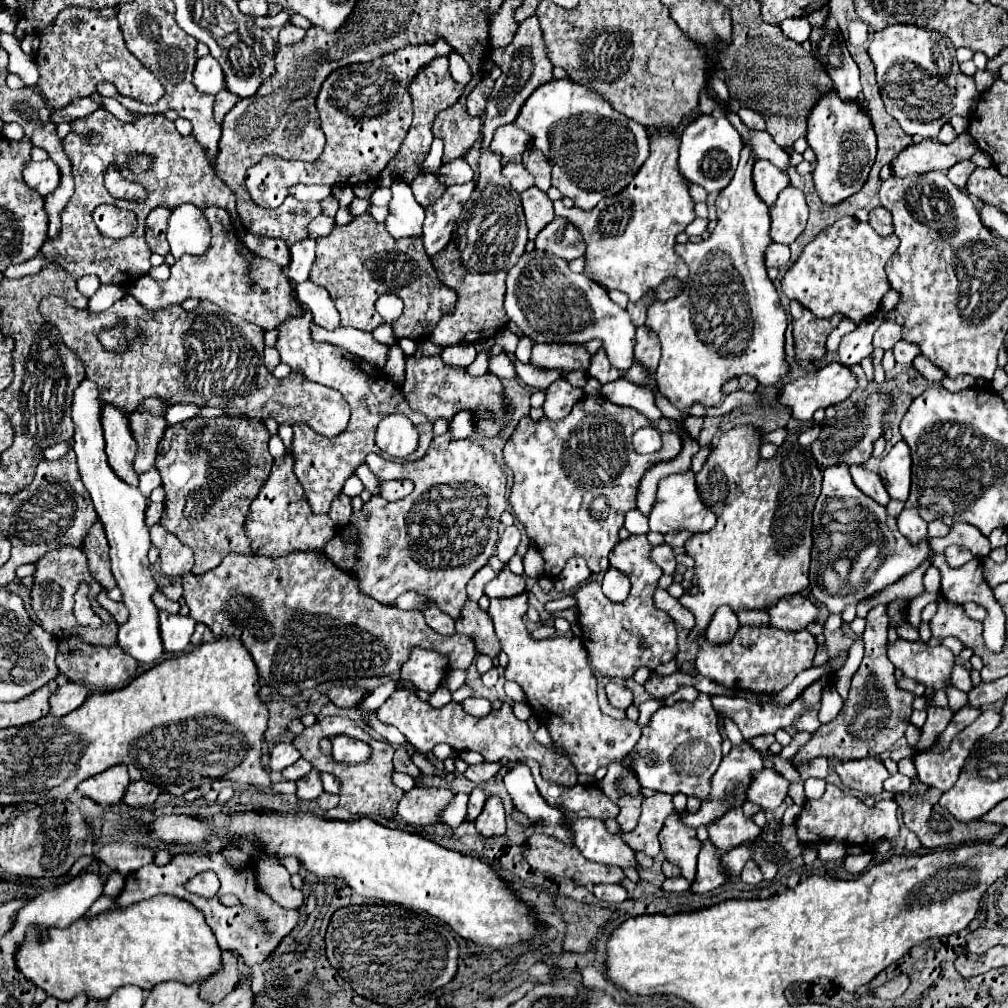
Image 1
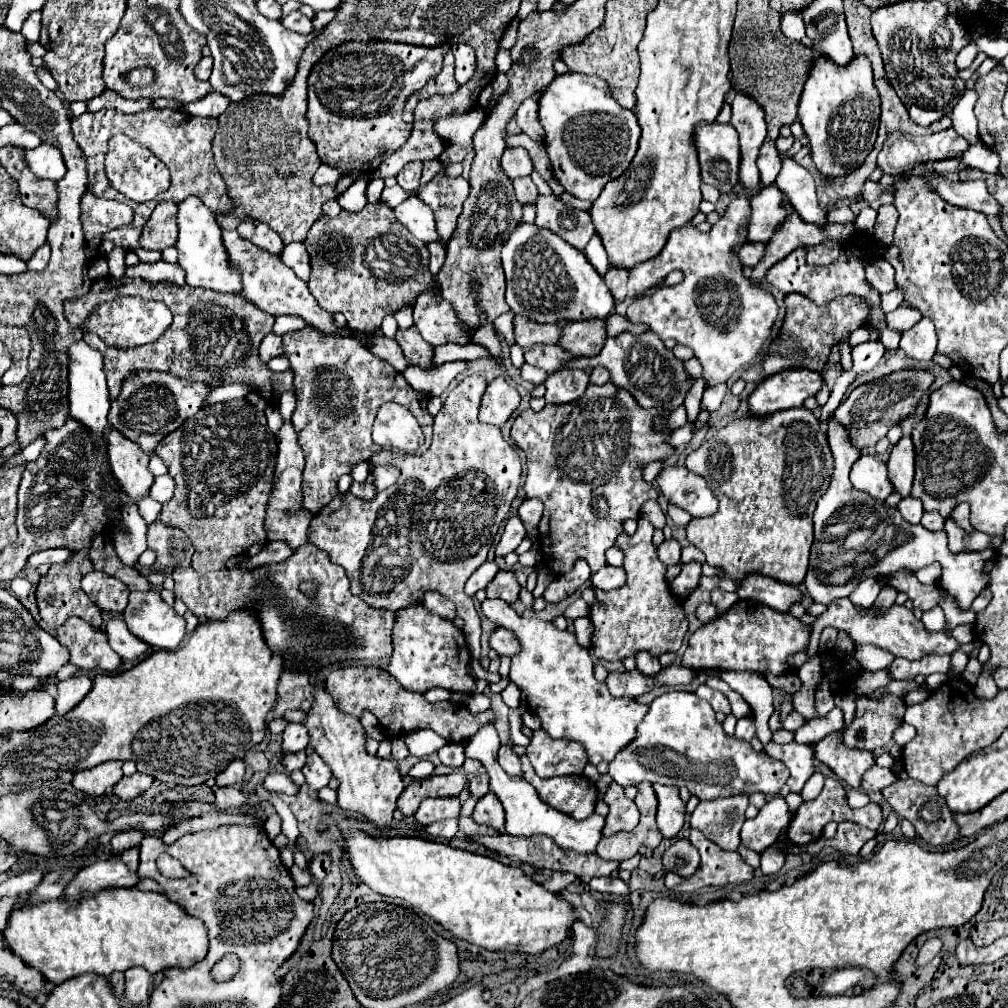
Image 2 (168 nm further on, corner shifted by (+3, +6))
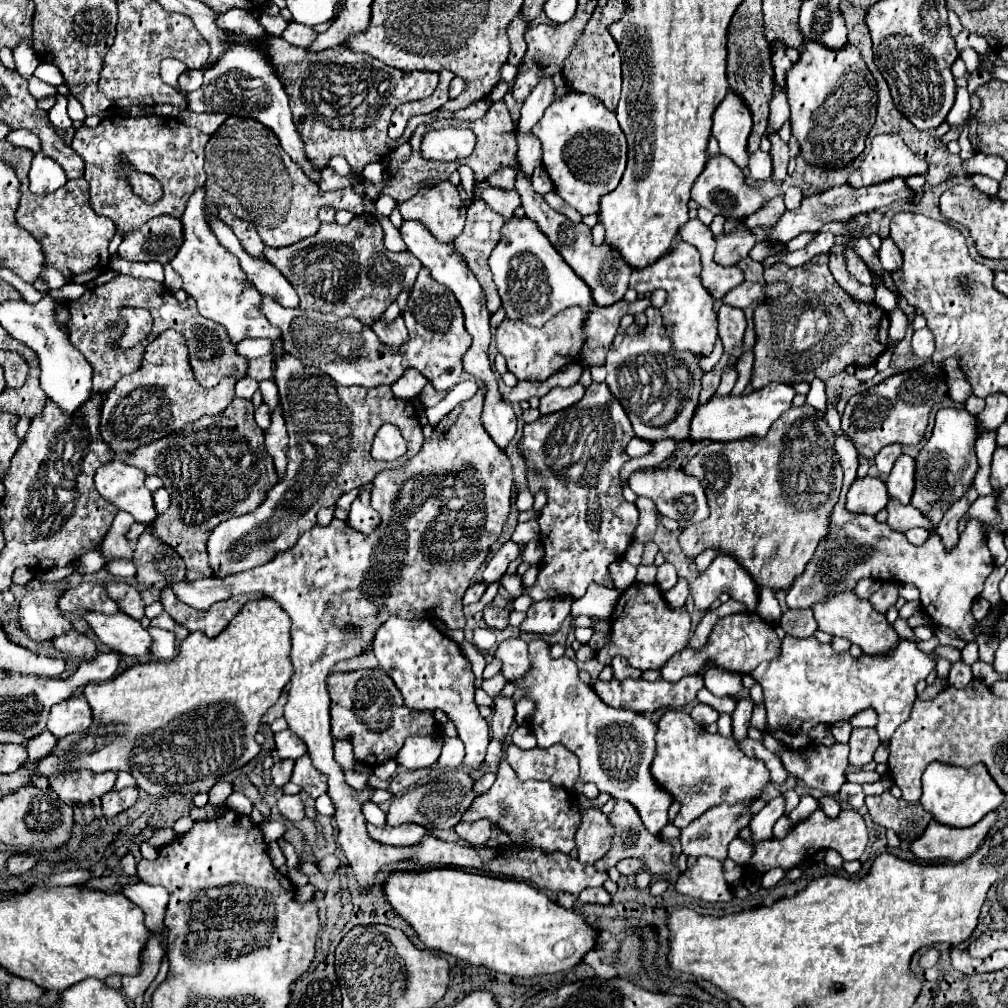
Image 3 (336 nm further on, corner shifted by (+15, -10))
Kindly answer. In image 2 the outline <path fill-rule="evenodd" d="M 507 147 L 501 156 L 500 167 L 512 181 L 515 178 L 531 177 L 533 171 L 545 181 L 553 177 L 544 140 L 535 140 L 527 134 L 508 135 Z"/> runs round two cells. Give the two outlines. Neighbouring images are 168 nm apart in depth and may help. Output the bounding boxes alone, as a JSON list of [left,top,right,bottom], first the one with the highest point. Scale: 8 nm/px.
[[505,134,553,181],[500,147,535,181]]

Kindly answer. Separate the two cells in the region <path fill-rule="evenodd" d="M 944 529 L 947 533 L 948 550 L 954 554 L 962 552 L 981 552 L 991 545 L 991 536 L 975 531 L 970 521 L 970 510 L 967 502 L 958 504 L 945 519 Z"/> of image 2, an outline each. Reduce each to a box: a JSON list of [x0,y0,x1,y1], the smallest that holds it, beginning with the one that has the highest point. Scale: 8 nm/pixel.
[[949,502,975,533],[944,519,991,554]]

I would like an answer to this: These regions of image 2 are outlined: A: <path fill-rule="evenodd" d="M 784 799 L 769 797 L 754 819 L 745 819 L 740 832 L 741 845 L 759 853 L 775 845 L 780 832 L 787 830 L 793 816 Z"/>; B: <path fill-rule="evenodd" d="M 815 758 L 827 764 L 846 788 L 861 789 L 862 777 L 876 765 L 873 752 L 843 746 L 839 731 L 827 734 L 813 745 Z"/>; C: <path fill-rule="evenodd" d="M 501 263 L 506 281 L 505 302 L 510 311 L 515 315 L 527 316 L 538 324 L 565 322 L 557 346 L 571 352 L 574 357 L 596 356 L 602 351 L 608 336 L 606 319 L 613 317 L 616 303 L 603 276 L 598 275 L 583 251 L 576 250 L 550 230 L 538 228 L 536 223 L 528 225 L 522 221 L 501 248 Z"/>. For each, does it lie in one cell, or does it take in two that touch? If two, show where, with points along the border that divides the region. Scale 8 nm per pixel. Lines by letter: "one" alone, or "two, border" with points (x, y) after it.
A: one
B: one
C: two, border (605, 319), (592, 318), (565, 323)

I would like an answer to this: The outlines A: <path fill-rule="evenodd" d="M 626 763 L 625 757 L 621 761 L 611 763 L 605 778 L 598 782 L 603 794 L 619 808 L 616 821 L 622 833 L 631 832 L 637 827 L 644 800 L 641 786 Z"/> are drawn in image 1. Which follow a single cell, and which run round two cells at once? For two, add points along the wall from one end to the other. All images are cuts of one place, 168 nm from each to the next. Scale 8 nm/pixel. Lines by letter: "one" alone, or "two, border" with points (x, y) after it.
A: one

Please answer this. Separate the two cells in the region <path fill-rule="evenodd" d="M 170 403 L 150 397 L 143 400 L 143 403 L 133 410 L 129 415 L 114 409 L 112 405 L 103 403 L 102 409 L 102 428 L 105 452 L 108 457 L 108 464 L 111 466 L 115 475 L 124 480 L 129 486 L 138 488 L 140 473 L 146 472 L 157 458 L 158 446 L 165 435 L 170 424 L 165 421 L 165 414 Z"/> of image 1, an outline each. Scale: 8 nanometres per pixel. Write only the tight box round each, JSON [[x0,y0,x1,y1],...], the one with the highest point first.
[[128,397,170,473],[102,403,140,488]]

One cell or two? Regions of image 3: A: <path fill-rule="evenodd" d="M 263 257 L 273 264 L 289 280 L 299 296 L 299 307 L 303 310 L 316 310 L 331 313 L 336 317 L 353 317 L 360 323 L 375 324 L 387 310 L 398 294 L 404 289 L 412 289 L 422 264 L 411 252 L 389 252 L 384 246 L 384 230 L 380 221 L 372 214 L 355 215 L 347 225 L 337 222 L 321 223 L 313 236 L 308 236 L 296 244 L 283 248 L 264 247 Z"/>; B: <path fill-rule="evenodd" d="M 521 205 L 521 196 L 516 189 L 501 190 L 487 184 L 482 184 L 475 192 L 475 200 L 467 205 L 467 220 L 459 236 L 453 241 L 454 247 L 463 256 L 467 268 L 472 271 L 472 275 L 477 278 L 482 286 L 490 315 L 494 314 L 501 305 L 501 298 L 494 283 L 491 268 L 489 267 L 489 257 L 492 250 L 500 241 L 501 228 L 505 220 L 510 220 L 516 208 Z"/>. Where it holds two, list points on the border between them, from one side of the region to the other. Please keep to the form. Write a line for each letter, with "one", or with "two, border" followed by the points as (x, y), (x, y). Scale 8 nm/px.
A: one
B: two, border (478, 190), (481, 199), (491, 209), (499, 213), (504, 221)

